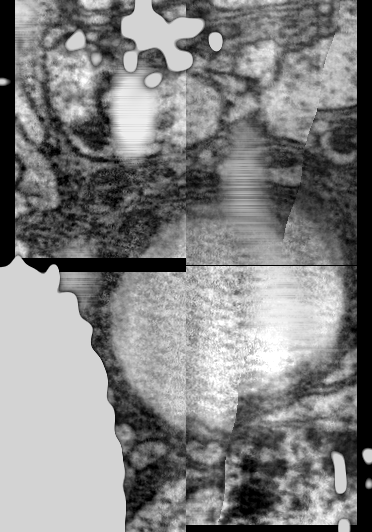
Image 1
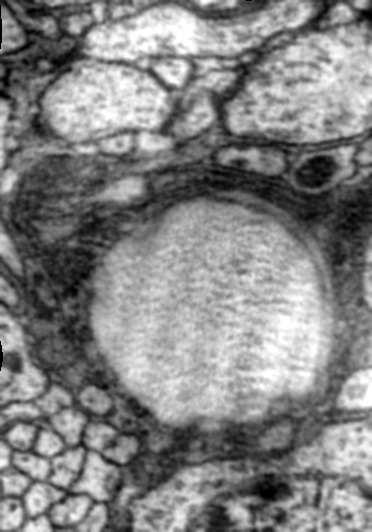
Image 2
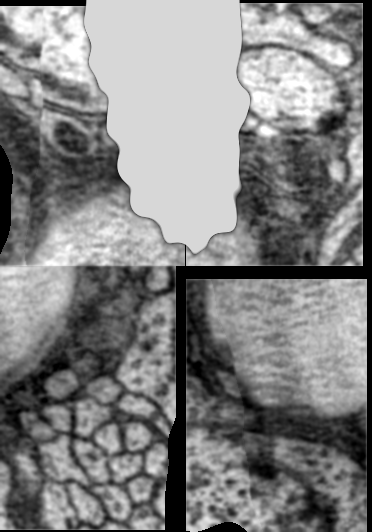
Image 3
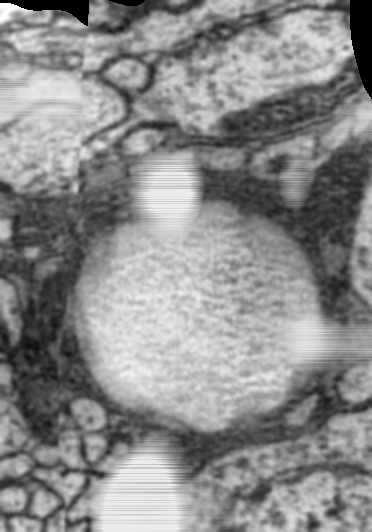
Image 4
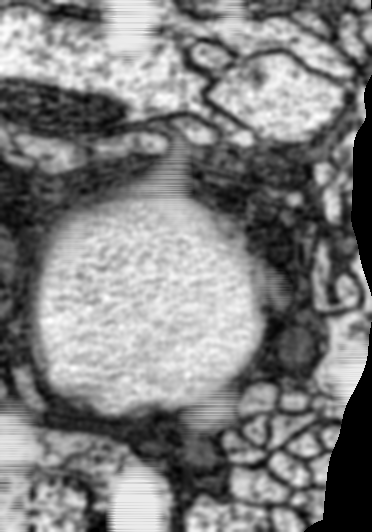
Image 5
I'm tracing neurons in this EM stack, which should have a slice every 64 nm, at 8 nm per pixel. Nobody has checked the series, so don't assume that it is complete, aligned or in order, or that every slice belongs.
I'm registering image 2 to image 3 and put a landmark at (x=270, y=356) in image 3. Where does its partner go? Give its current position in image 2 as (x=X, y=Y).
(x=255, y=358)

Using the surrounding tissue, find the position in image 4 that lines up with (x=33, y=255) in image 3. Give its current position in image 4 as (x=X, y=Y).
(x=315, y=276)

